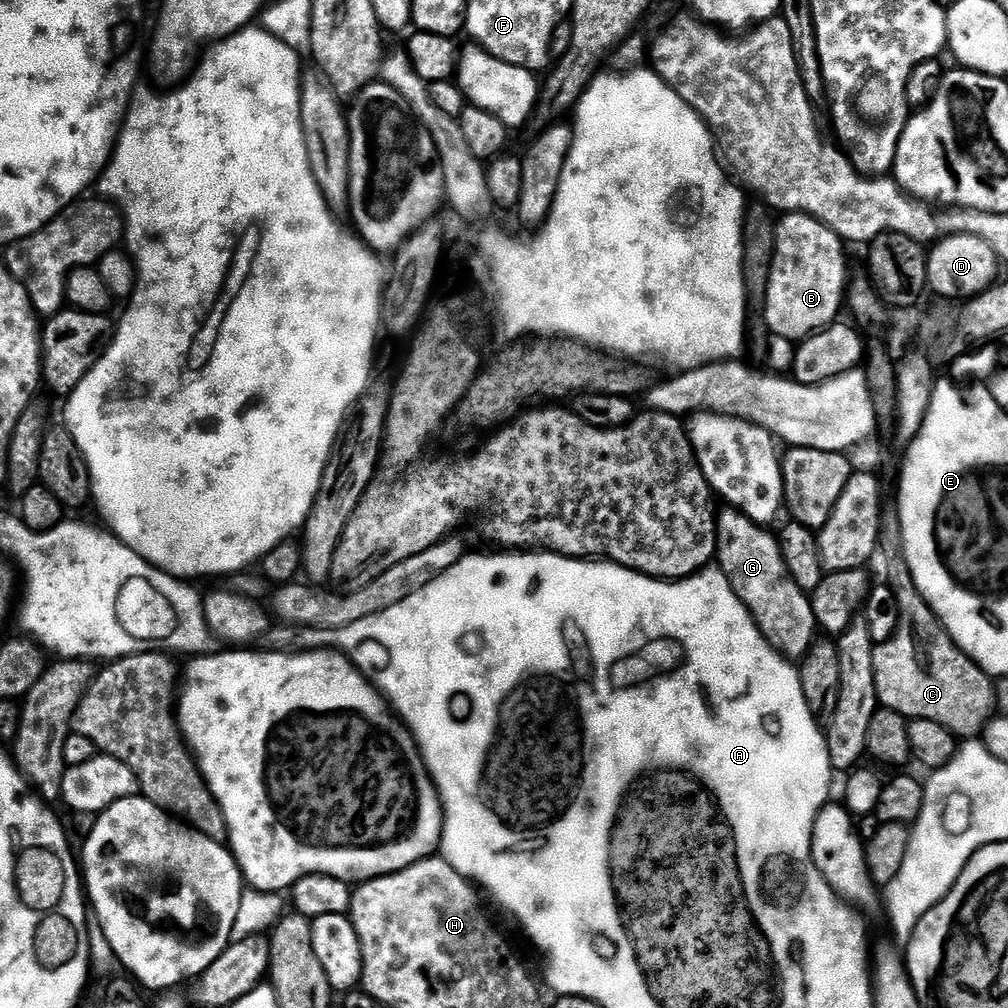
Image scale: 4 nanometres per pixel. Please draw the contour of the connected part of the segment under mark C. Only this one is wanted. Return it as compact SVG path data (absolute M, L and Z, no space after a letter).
M885 503L882 508L878 556L884 559L883 579L896 599L898 619L895 634L872 650L877 701L885 709L908 720L938 722L957 738L979 737L994 712L996 694L993 677L983 672L952 641L918 590L904 557L900 509L895 503Z

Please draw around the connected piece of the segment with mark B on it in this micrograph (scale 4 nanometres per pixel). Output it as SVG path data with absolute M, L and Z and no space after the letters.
M790 212L779 217L776 226L776 253L772 259L768 293L762 301L764 320L773 337L781 336L799 342L821 328L827 328L839 317L836 315L840 312L840 304L842 308L845 303L846 281L849 279L848 268L844 265L844 248L845 241L834 230L830 230L821 220L815 220L806 212Z

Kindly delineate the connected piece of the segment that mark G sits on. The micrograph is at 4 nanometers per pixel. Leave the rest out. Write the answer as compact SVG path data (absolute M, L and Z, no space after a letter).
M725 507L724 513L715 517L715 563L724 571L734 594L756 619L758 630L781 656L799 662L804 659L809 646L818 636L818 625L809 593L803 592L790 578L786 562L782 562L780 541L767 527L755 524L736 509Z

